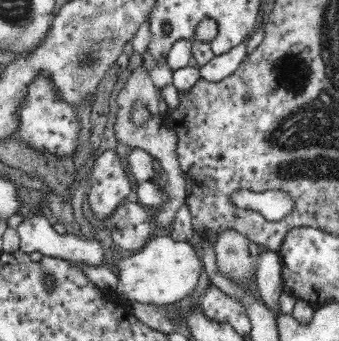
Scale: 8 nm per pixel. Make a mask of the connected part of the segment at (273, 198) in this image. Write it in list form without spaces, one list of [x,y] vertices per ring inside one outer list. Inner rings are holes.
[[[282,190],[267,192],[267,194],[239,191],[234,196],[234,202],[243,208],[261,209],[266,219],[273,222],[287,218],[296,207],[296,200]]]

